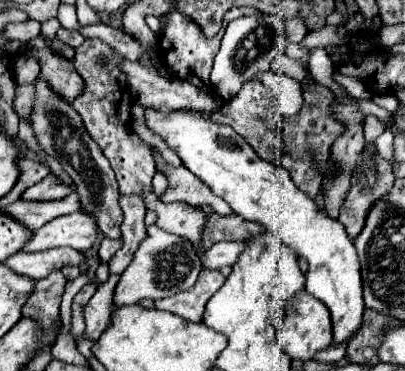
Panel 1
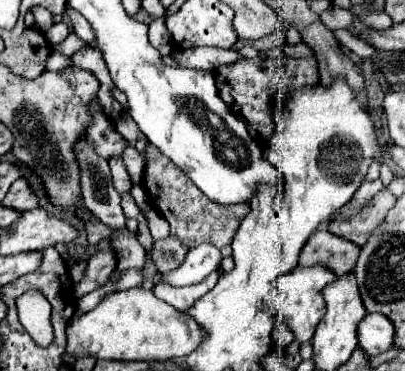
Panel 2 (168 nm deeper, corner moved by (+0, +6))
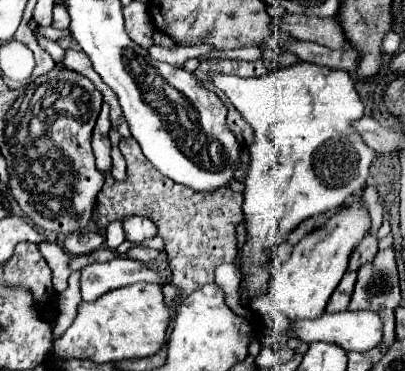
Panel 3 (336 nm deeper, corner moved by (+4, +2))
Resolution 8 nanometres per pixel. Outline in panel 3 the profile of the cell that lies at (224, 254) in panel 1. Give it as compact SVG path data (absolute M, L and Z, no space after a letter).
M115 256L113 260L105 264L89 264L81 272L81 298L83 302L93 302L99 296L131 286L137 282L147 282L155 286L163 286L165 280L161 274L155 270L147 268L143 262L131 260L131 258L119 258Z

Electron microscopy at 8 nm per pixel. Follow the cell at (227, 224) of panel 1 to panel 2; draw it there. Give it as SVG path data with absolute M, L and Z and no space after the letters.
M147 144L143 152L143 160L145 160L143 188L149 198L147 204L169 222L171 236L181 240L181 244L187 250L195 248L197 244L209 242L221 250L223 258L231 256L231 240L239 228L239 222L249 212L249 206L247 204L225 206L205 198L205 194L201 194L201 190L197 190L197 186L193 186L193 182L189 182L189 178L185 178L185 174L169 162L169 158L161 156L153 144Z

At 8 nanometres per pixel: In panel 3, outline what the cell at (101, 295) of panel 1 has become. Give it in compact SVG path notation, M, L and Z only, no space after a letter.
M133 246L127 254L123 254L125 258L139 258L139 260L151 260L151 258L157 258L159 252L155 250L149 250L149 248L143 248L143 246Z

